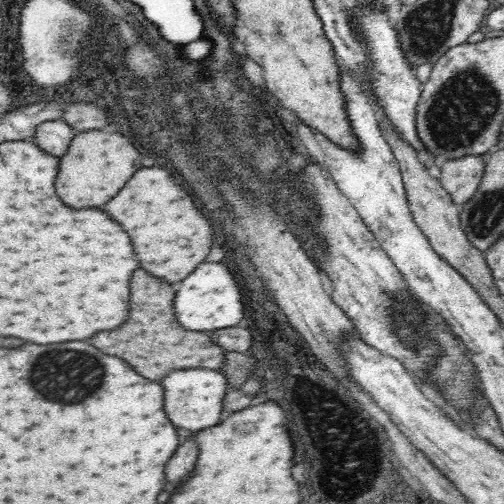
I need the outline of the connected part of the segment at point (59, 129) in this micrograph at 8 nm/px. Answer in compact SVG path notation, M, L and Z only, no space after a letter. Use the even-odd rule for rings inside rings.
M62 120L44 122L32 139L44 152L52 156L64 156L69 149L71 140L76 136L76 130Z

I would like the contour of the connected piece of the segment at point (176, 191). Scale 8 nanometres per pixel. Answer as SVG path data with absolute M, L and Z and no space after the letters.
M142 168L130 182L104 206L112 220L120 222L130 234L140 266L166 282L184 280L200 262L206 260L212 248L214 230L192 204L190 194L174 180L166 168Z

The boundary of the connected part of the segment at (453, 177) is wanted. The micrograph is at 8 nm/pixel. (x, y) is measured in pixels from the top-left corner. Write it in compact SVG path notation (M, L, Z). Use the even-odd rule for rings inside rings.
M468 155L446 161L438 179L454 203L464 206L478 191L484 171L482 155Z

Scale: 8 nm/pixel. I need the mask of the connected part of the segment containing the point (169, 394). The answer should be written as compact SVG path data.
M174 370L162 380L164 408L170 420L186 430L201 431L222 422L223 400L230 388L226 376L216 370Z

